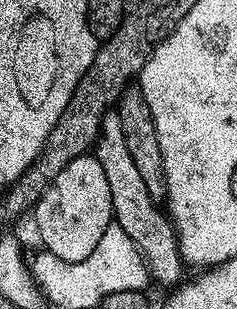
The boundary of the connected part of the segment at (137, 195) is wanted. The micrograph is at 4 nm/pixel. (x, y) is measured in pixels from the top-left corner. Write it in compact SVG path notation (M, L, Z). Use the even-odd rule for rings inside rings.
M117 118L107 119L103 123L92 155L99 160L105 177L108 178L114 211L113 223L118 224L120 230L128 234L128 238L132 238L155 281L159 280L162 284L170 284L169 286L177 285L183 279L182 268L184 269L184 261L178 249L178 234L170 223L169 215L160 207L159 201L154 200L152 194L148 194L148 186L144 186L140 169L132 159L128 145L124 143L124 130Z

